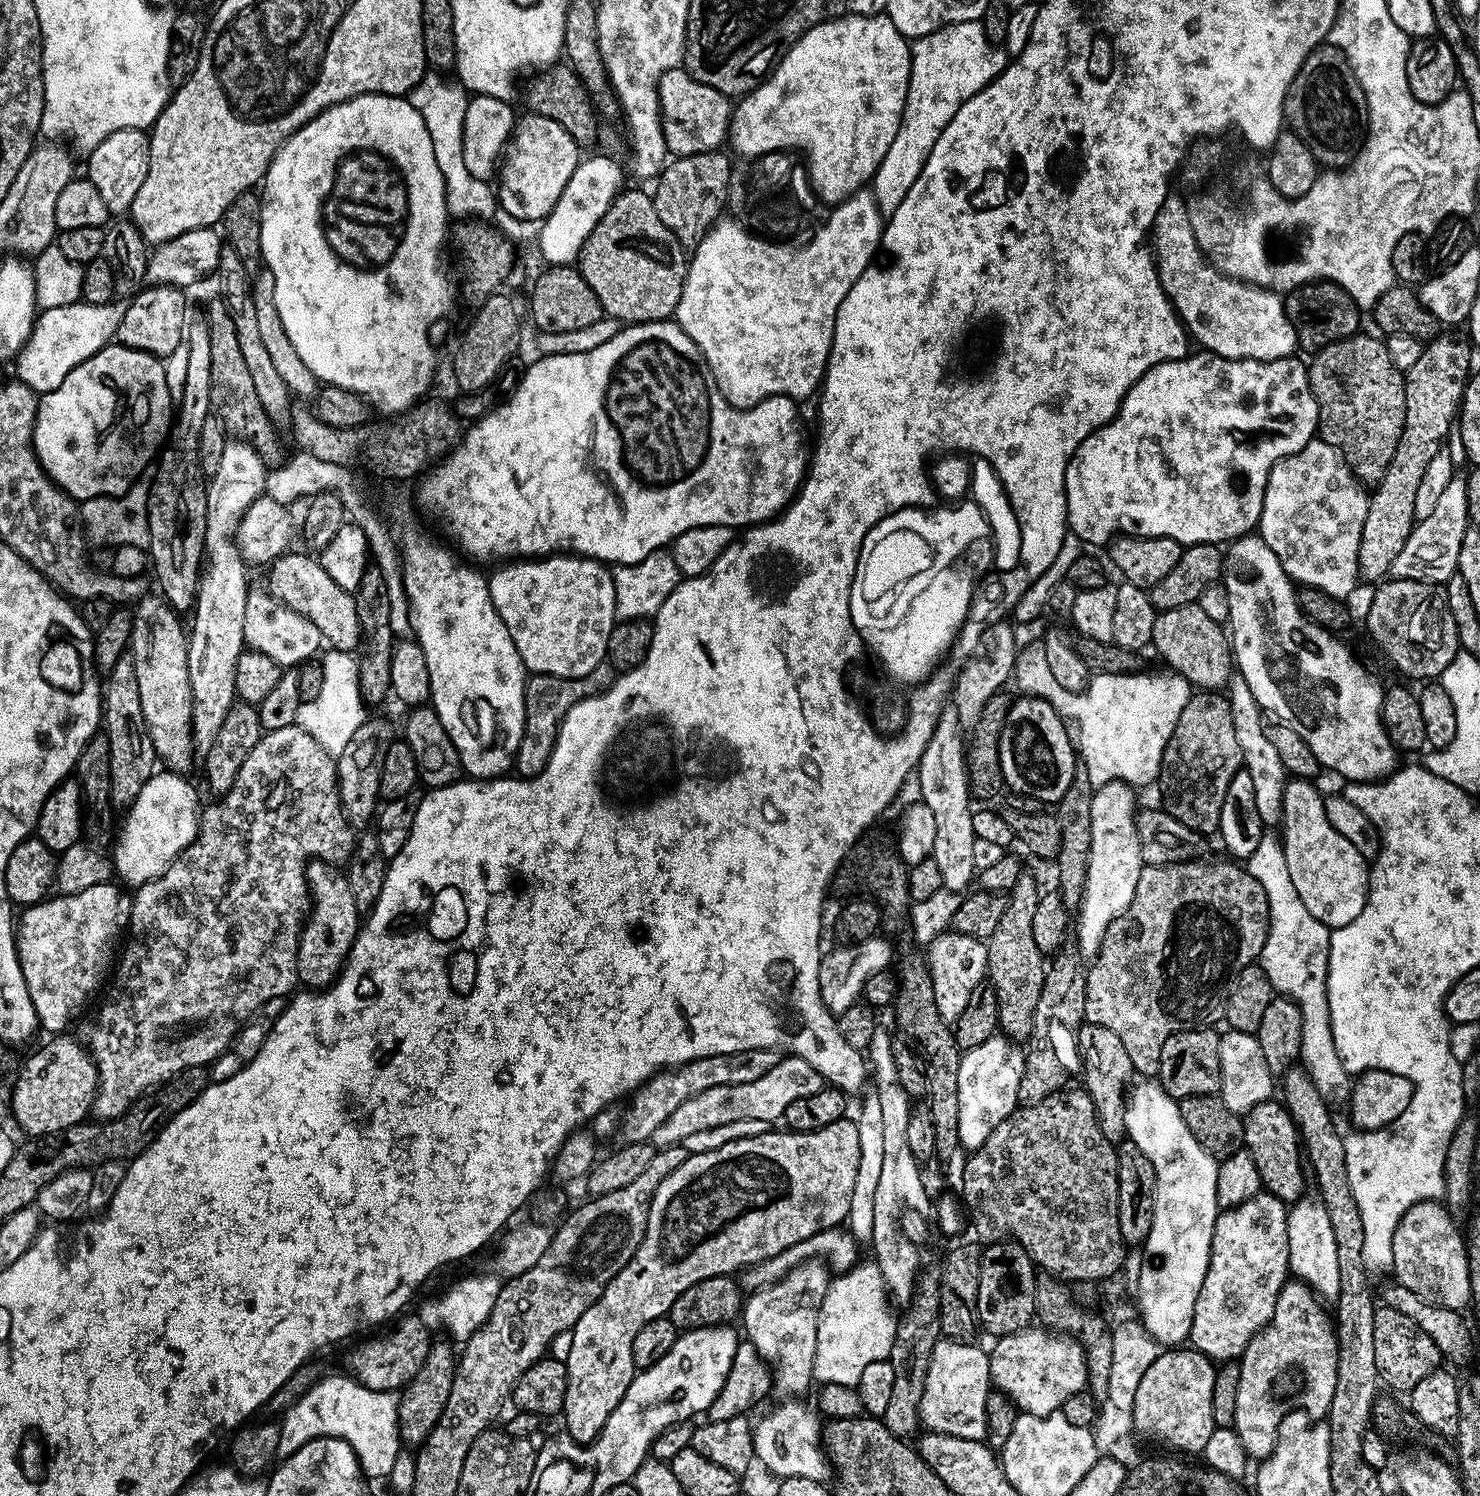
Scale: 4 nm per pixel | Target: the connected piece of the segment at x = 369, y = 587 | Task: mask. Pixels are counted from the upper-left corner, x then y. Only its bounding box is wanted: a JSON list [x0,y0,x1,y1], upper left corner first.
[354,566,394,706]

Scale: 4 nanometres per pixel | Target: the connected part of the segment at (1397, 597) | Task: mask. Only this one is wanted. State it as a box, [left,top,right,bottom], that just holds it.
[1368,578,1461,682]

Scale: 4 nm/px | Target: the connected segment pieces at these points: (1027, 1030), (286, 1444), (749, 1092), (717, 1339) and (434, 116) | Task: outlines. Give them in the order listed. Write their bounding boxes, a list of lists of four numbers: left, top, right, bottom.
[[986,874,1046,1042],[280,1375,402,1480],[650,1054,825,1149],[624,1324,741,1440],[410,74,498,218]]

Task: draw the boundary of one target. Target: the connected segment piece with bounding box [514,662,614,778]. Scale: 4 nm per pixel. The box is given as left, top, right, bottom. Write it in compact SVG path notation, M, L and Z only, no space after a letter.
M605 662L594 666L590 674L578 678L562 678L561 676L540 676L532 678L524 685L524 733L522 742L516 751L514 768L521 777L536 776L543 772L550 754L554 750L556 735L560 732L562 718L570 706L588 696L598 696L614 679L612 664Z

